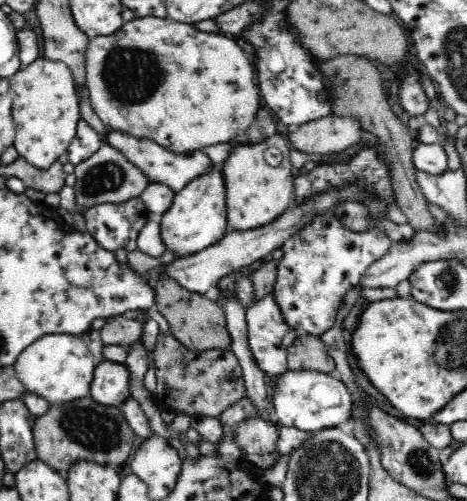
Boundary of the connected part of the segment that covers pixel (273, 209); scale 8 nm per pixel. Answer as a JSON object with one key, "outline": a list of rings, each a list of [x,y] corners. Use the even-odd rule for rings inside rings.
{"outline":[[[278,132],[261,143],[249,147],[233,147],[230,156],[220,166],[225,181],[228,225],[232,231],[269,225],[294,203],[294,176],[291,172],[288,144],[289,140],[285,134]],[[269,147],[277,147],[282,153],[282,161],[277,167],[269,165],[265,160],[265,151]]]}

